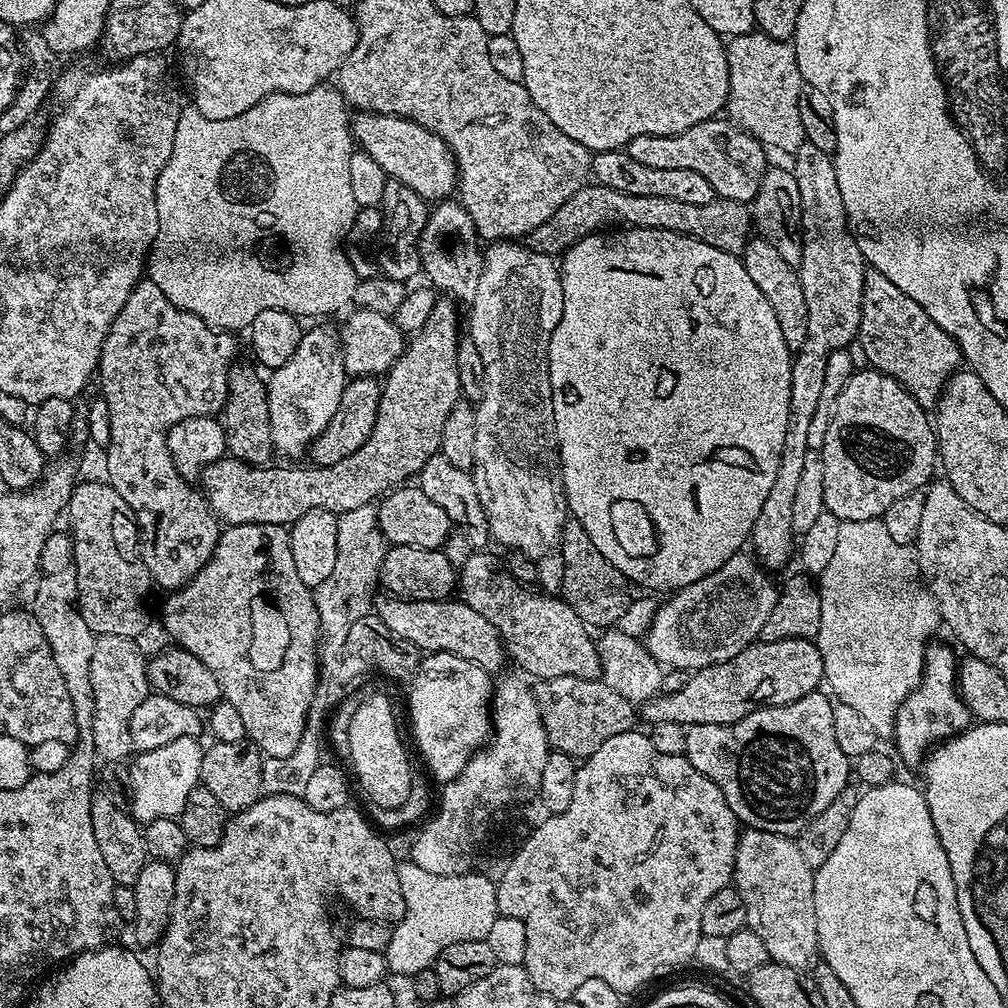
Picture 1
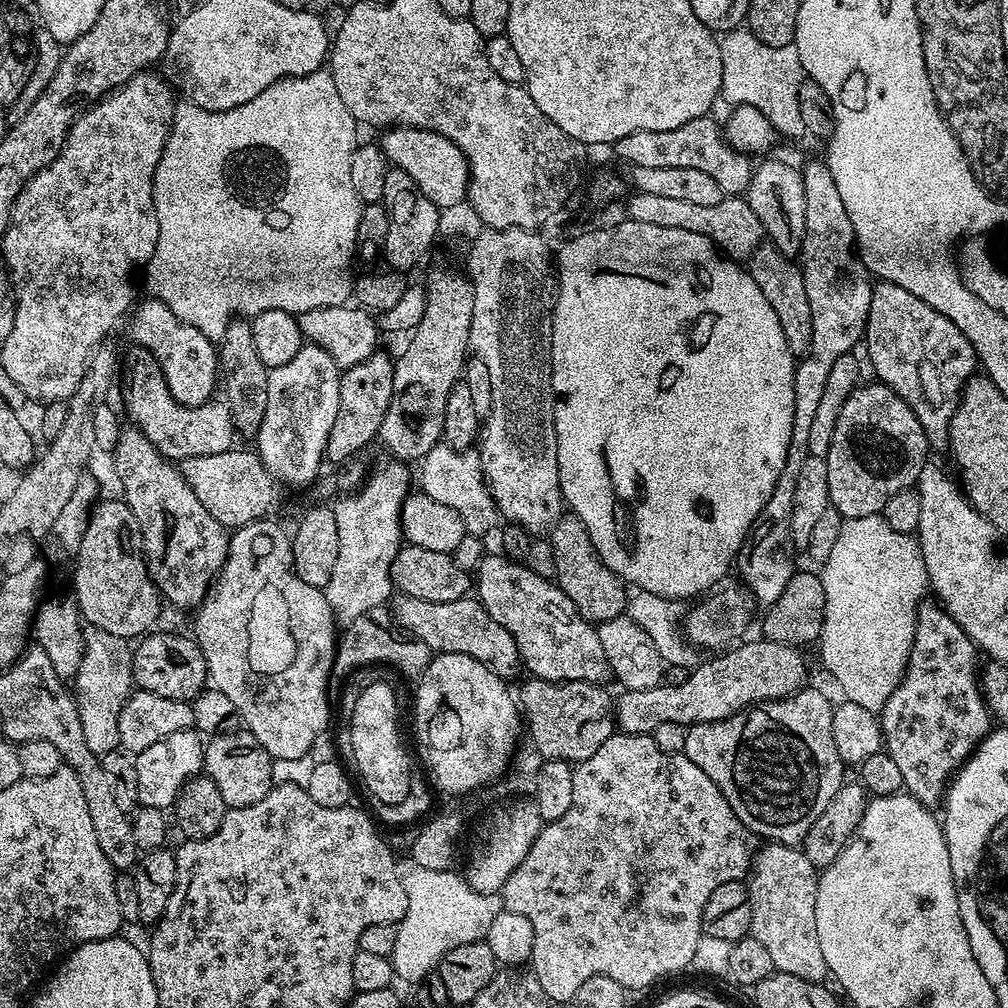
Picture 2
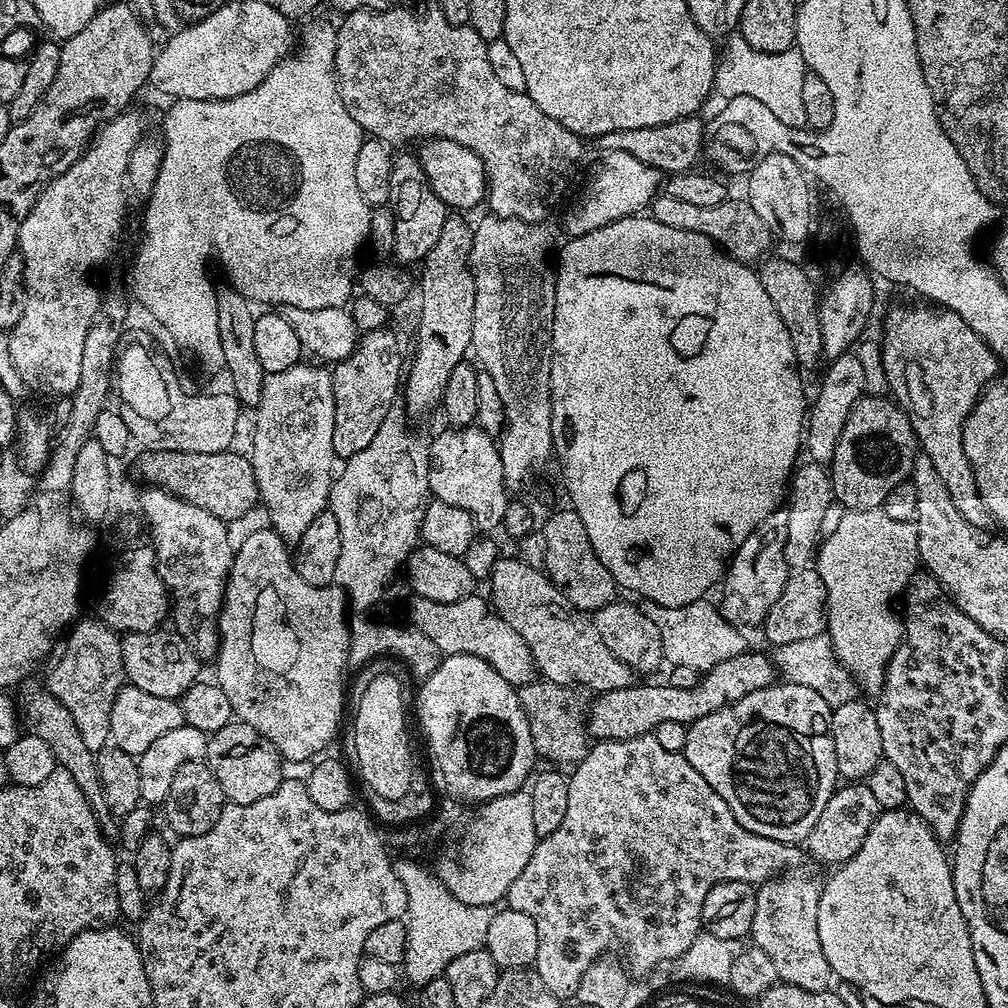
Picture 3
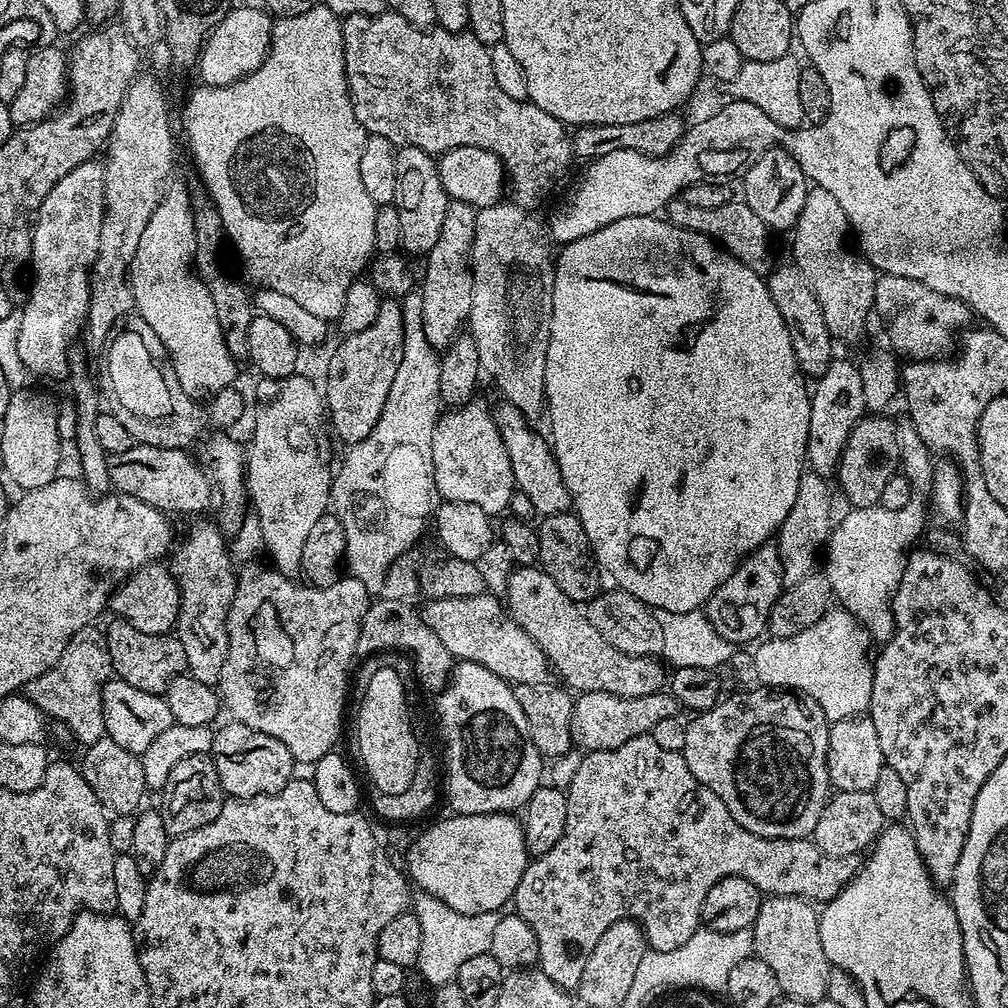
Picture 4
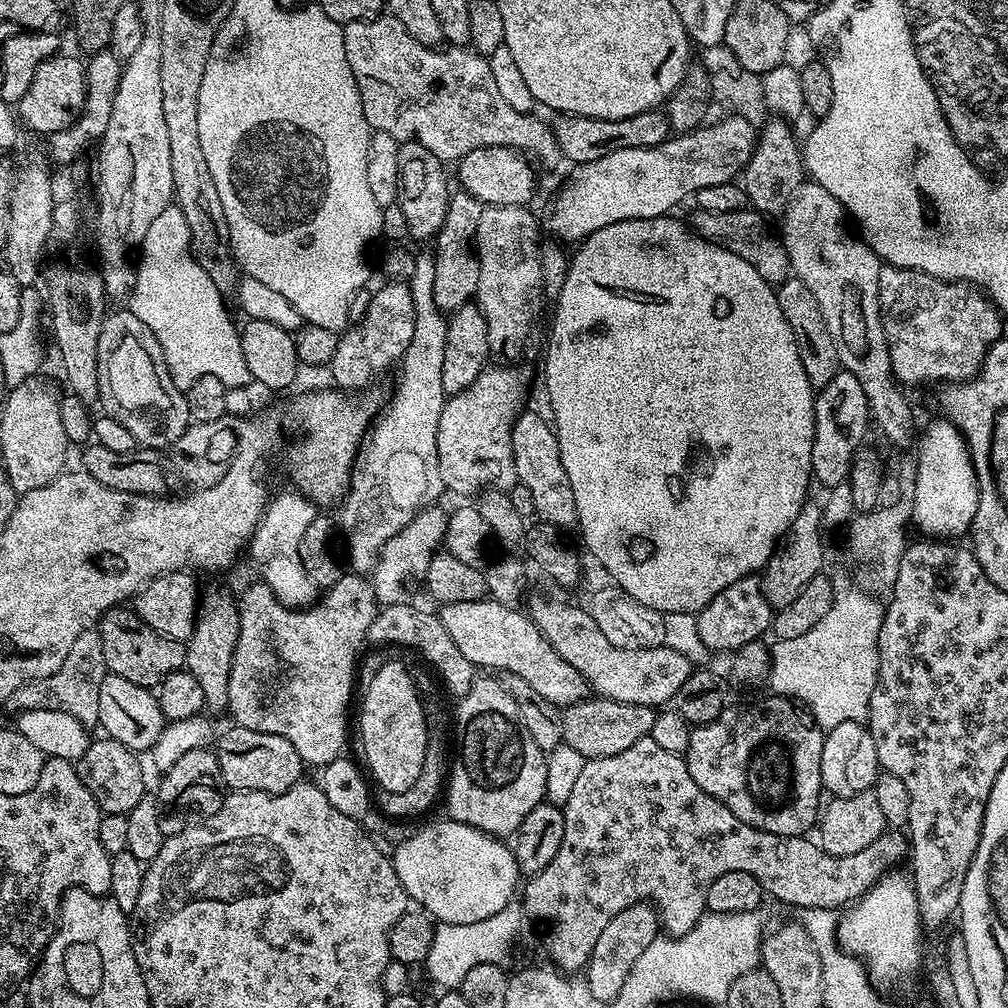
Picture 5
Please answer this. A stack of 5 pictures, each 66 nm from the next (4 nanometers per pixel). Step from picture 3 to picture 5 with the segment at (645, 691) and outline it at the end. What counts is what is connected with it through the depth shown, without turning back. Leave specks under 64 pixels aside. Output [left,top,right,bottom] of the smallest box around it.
[560,698,656,760]

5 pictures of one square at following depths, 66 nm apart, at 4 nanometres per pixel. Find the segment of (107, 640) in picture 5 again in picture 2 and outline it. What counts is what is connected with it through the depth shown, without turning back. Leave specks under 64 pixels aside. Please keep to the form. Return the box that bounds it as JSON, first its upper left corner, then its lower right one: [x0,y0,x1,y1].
[132,631,209,701]

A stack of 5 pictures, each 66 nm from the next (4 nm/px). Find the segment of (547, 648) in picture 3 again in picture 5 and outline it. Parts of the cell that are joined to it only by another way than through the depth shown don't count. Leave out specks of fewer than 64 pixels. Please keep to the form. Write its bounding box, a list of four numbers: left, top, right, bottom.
[526,595,694,708]

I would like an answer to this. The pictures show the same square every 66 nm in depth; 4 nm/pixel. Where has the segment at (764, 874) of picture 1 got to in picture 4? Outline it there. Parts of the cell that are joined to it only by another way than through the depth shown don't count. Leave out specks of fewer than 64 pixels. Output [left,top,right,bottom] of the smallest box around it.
[751,896,834,1002]

